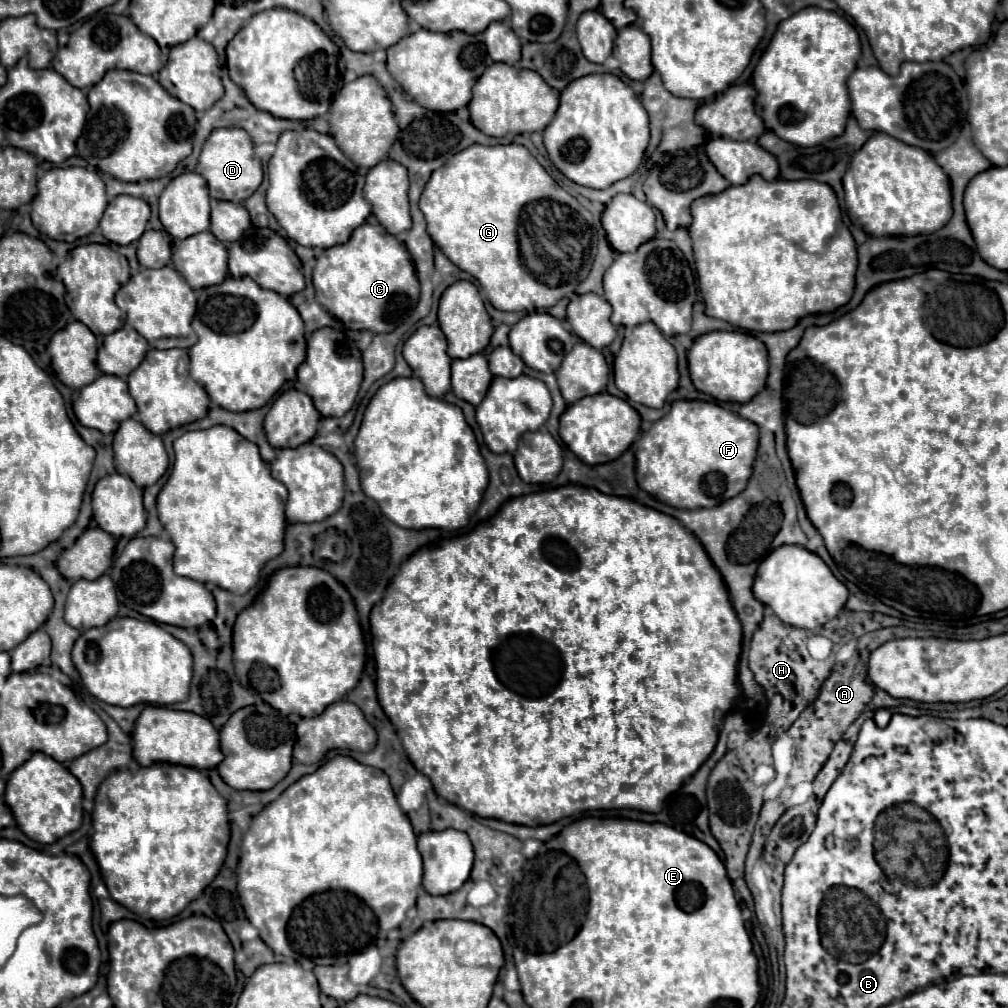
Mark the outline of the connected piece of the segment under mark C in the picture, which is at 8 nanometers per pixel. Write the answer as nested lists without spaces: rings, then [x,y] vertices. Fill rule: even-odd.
[[[363,224],[339,246],[327,248],[313,268],[317,302],[349,330],[393,332],[417,306],[419,280],[407,248],[383,226]]]

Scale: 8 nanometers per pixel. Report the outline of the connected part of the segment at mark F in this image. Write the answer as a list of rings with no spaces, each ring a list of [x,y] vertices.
[[[679,400],[673,402],[669,414],[653,422],[647,432],[635,442],[635,460],[637,460],[637,484],[653,494],[657,500],[673,508],[709,508],[717,506],[733,496],[737,496],[745,486],[753,470],[753,460],[757,452],[757,426],[739,414],[733,414],[721,408],[715,402],[703,400]]]

